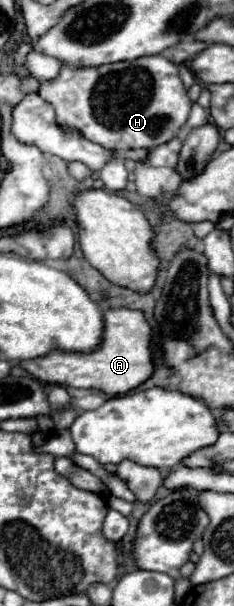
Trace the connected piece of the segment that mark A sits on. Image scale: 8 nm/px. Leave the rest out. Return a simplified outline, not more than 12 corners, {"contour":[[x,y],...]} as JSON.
{"contour":[[141,311],[103,313],[91,353],[19,365],[43,383],[123,395],[153,373]]}

